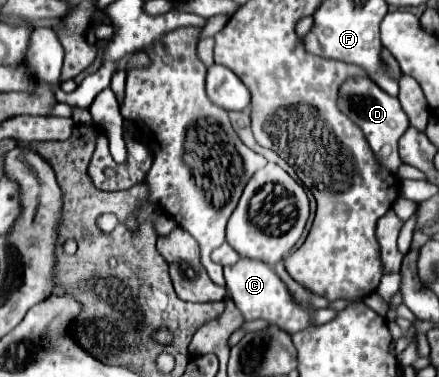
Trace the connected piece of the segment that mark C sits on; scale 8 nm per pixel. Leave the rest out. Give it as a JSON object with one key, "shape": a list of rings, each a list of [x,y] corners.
{"shape":[[[240,259],[238,263],[234,263],[230,267],[224,267],[224,277],[226,277],[228,295],[234,299],[236,307],[240,309],[240,313],[244,315],[246,321],[266,319],[266,321],[282,327],[290,335],[310,327],[310,315],[314,311],[300,309],[292,301],[286,285],[278,279],[278,275],[274,273],[274,269],[270,265],[266,265],[262,261],[256,261],[256,259]]]}

